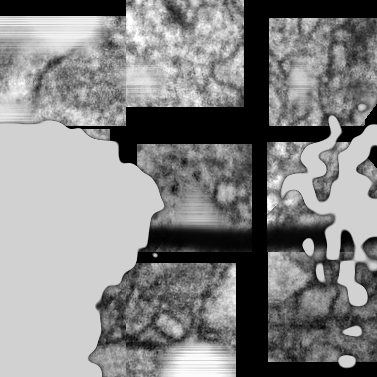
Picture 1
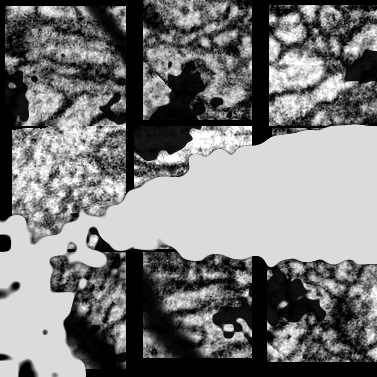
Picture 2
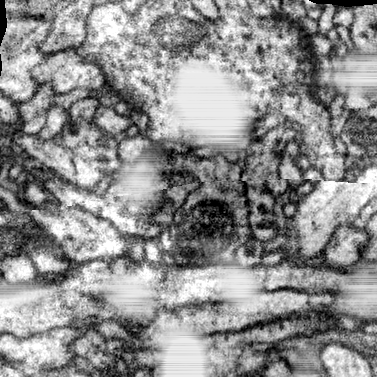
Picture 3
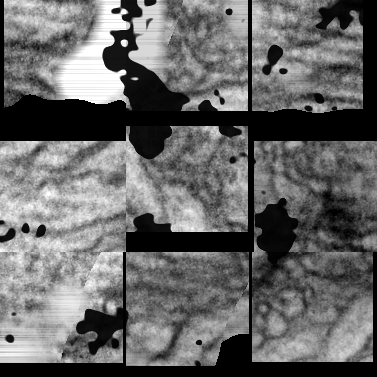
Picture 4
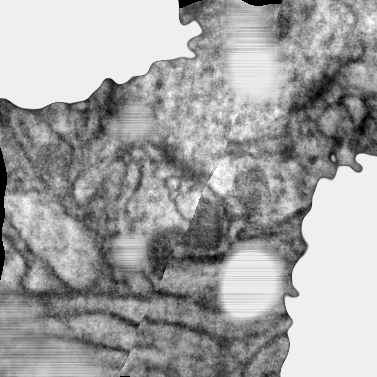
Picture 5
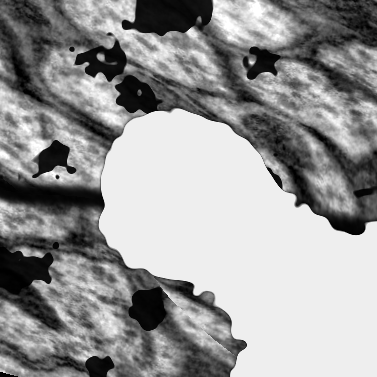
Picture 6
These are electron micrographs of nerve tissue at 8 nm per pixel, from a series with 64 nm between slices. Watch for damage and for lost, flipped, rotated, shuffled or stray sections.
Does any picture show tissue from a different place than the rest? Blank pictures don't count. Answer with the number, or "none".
6

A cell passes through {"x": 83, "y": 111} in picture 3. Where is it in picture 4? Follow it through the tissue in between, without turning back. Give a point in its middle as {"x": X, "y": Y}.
{"x": 294, "y": 269}

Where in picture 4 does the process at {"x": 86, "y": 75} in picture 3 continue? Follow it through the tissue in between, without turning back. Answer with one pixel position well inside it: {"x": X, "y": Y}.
{"x": 343, "y": 257}

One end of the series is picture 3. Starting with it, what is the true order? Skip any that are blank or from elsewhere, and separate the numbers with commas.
3, 5, 2, 4, 1

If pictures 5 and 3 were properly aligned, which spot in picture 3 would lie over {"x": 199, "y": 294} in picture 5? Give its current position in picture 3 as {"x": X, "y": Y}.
{"x": 197, "y": 302}

